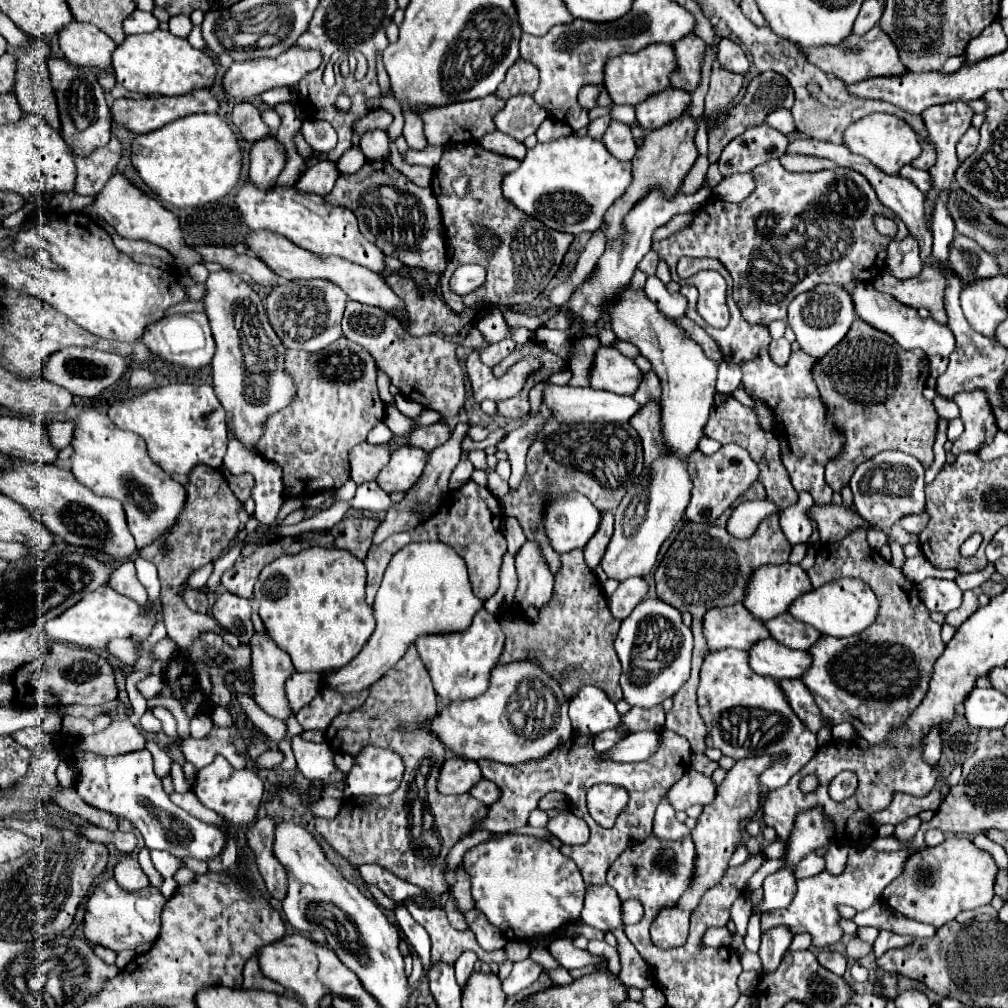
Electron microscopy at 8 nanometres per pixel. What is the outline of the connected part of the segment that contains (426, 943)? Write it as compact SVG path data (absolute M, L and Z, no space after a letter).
M400 902L400 906L394 908L394 916L396 916L396 922L400 924L402 932L406 934L408 942L412 944L412 948L418 952L418 955L422 961L426 976L428 975L431 967L430 962L430 950L431 940L428 936L428 932L410 916L410 912L406 910L406 906Z

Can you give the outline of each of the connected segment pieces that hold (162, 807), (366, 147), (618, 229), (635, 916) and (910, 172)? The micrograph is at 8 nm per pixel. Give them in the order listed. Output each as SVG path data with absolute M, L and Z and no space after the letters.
M146 748L122 756L94 756L88 752L74 752L72 758L80 772L76 792L82 796L82 800L116 818L128 818L140 830L148 848L168 850L178 858L196 858L208 862L210 858L216 858L226 846L226 836L220 828L190 816L186 810L170 802L162 782L154 776L152 754Z
M372 130L366 132L360 140L360 150L368 160L384 160L388 158L388 134L386 130Z
M682 116L678 120L678 124L670 124L670 126L664 126L664 128L658 128L658 130L652 130L642 146L638 148L632 164L634 164L634 180L632 184L628 186L628 192L624 196L620 196L620 200L616 200L608 212L604 214L604 224L606 224L606 240L616 240L616 238L622 238L624 236L624 228L622 228L622 222L624 222L624 216L652 190L660 190L664 194L666 200L670 200L678 188L682 186L682 180L686 178L686 174L690 172L696 156L698 156L698 150L694 146L694 134L696 134L696 122L692 120L692 116Z
M638 900L622 902L622 916L624 916L624 924L636 924L642 918L640 902Z
M910 164L900 170L900 176L906 178L906 180L910 180L922 194L928 194L928 190L932 188L932 186L930 186L930 184L932 184L930 174L924 172L924 170L916 170L916 168L912 168Z

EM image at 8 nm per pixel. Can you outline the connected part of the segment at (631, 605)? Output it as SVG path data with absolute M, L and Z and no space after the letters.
M644 578L624 580L618 586L618 590L608 598L612 616L616 616L618 620L624 620L646 598L646 594L648 594L648 582Z

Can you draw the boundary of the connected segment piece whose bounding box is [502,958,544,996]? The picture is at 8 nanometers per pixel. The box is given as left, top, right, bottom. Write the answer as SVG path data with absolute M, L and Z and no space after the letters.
M530 958L516 962L512 968L512 974L502 982L502 990L506 992L506 996L514 996L514 994L526 990L528 986L532 986L542 972L544 972L544 968Z

